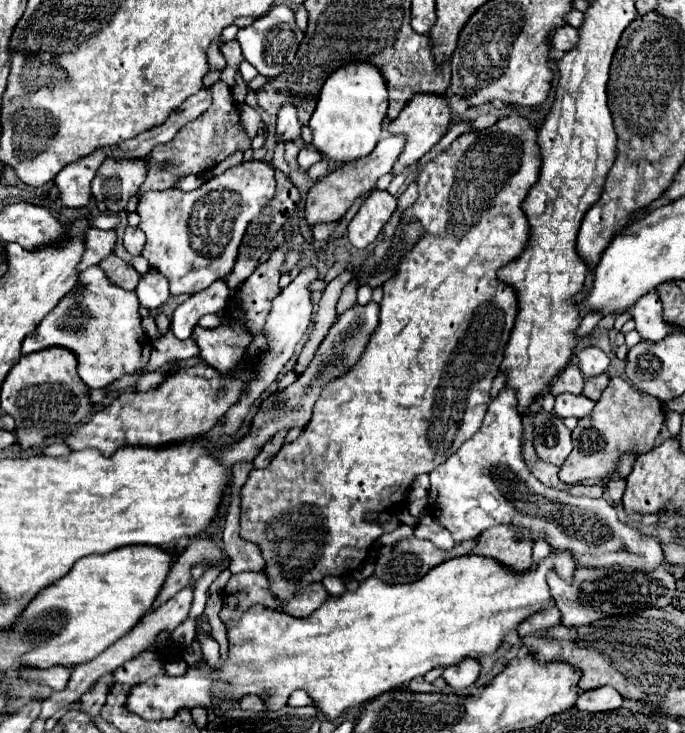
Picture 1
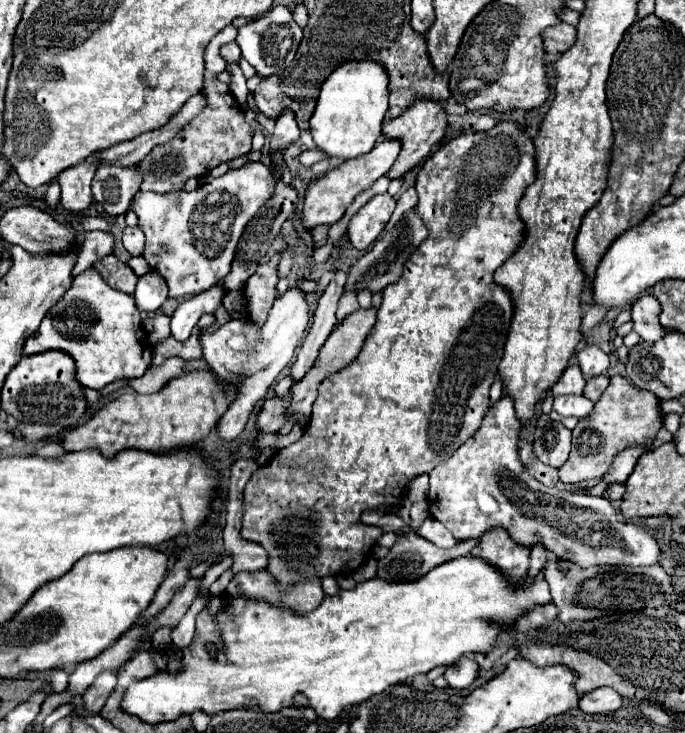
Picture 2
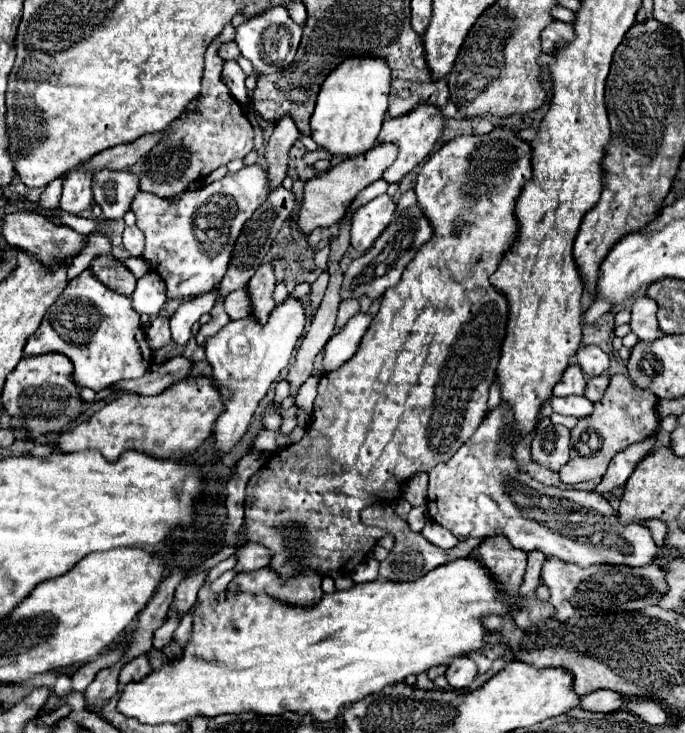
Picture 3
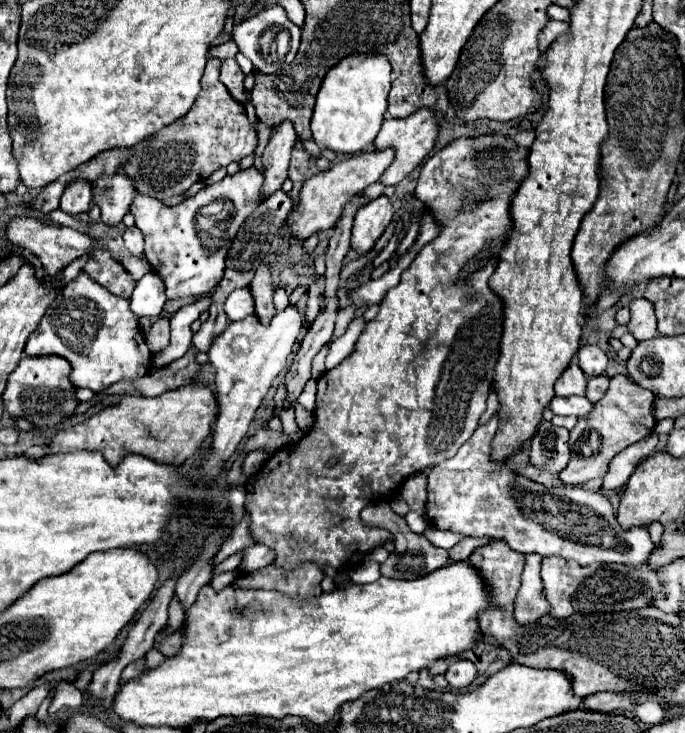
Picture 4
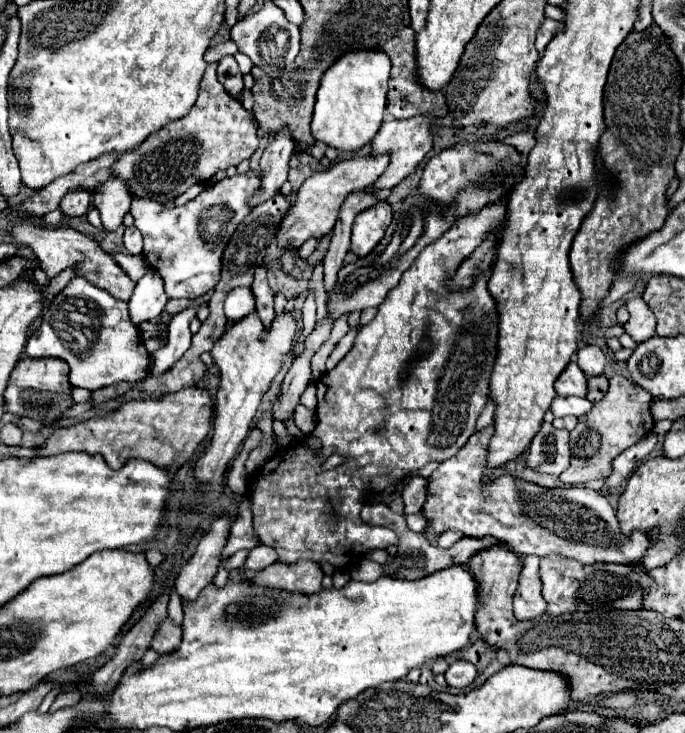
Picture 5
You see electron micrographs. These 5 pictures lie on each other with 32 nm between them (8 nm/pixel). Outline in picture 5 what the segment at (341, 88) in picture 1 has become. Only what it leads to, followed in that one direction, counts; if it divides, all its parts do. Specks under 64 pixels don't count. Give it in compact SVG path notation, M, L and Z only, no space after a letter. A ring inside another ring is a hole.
M350 52L342 56L320 80L312 116L312 136L338 152L356 152L372 144L386 110L390 60L384 52Z

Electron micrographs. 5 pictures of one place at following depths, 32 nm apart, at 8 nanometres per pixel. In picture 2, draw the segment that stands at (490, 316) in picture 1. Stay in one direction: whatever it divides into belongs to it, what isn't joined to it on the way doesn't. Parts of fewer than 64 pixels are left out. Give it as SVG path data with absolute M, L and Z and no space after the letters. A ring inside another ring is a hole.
M502 120L498 122L492 130L488 132L468 132L456 136L452 142L442 146L432 158L428 158L416 178L416 190L418 190L418 204L414 206L414 212L422 218L424 226L428 228L428 238L408 256L402 276L398 282L388 284L384 288L384 298L382 306L378 308L378 320L376 328L368 334L368 340L364 344L364 352L348 366L344 372L338 372L336 376L330 376L324 380L320 386L318 400L314 402L314 412L310 416L308 428L304 428L304 434L298 442L278 450L270 464L264 468L258 468L246 488L244 488L244 516L242 516L242 538L250 542L258 542L266 552L268 552L268 572L276 578L280 590L290 590L296 582L300 580L310 580L310 578L322 578L324 572L326 576L336 576L338 572L352 572L356 570L364 558L372 552L376 546L378 538L384 534L382 528L376 526L366 526L360 522L364 510L378 508L378 500L384 500L382 506L392 506L392 496L384 492L386 489L400 488L406 492L406 486L420 476L422 472L430 472L436 468L440 462L446 462L482 424L482 418L490 406L488 390L490 384L494 382L498 374L498 364L504 354L504 344L508 338L508 328L512 324L514 316L514 300L512 294L494 282L494 270L500 268L512 254L518 252L518 248L524 242L524 220L520 218L518 204L526 192L526 188L536 180L536 148L534 148L534 138L526 134L526 128L514 120Z

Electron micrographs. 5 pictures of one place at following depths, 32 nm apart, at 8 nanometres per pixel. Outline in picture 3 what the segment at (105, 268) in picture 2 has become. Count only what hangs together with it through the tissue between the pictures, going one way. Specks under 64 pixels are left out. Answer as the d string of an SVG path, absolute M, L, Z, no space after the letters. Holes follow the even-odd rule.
M112 254L100 256L100 262L92 262L90 270L96 272L96 276L100 276L100 280L104 280L104 284L108 284L108 288L112 288L112 290L116 290L120 294L131 297L135 290L136 278Z

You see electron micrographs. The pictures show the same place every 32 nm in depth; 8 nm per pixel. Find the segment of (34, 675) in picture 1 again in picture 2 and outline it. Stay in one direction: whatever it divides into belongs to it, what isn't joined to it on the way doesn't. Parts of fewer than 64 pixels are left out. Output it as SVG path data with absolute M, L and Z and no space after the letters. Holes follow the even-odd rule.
M54 668L54 670L48 670L48 672L44 672L46 674L46 678L48 678L48 684L50 684L50 688L54 690L54 692L62 692L69 683L69 674L63 670L58 668Z

